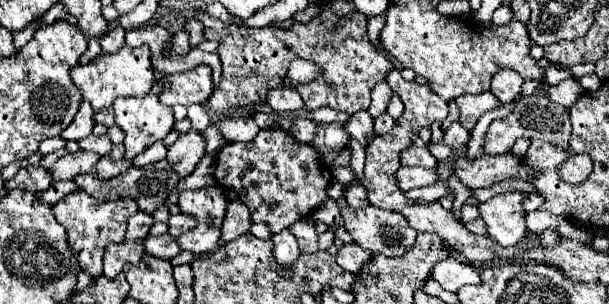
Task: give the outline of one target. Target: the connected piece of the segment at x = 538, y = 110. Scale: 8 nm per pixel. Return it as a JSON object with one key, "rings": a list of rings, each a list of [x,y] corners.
{"rings":[[[542,92],[538,94],[532,94],[532,96],[526,96],[522,100],[516,102],[516,108],[514,112],[508,116],[508,118],[502,118],[502,120],[494,120],[484,136],[484,144],[482,144],[482,150],[484,154],[490,154],[490,156],[498,156],[498,154],[508,154],[512,150],[512,144],[518,140],[518,138],[540,138],[540,140],[546,140],[546,142],[552,142],[560,148],[566,148],[568,146],[568,140],[570,140],[570,118],[568,118],[568,110],[560,104],[554,104],[552,100],[548,100]]]}

